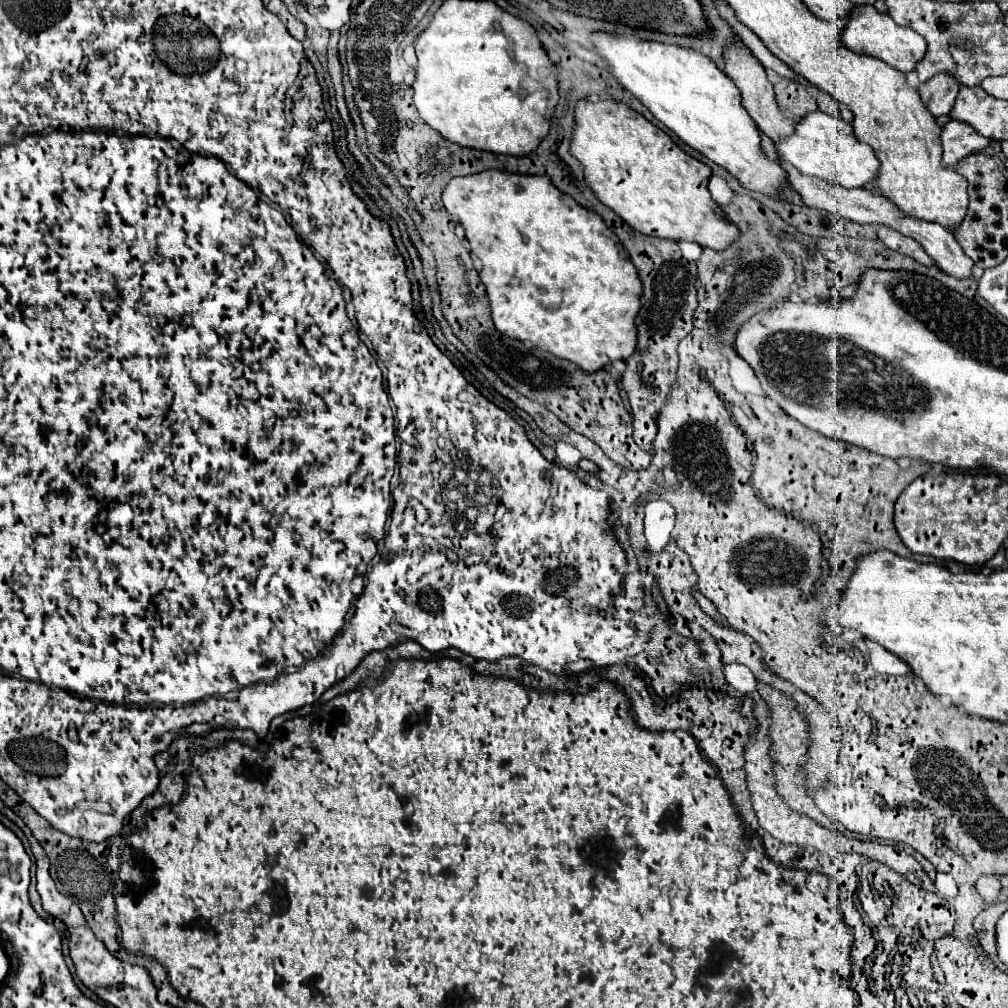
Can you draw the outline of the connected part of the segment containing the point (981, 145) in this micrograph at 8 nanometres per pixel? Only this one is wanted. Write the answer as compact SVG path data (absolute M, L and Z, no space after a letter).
M949 121L941 131L941 145L943 145L943 163L945 165L957 165L957 161L963 159L963 155L977 153L981 149L987 149L993 139L983 137L977 133L971 125Z

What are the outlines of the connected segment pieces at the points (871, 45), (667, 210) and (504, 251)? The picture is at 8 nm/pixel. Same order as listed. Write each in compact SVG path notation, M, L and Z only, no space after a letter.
M859 5L853 9L853 15L849 15L845 31L843 31L843 43L861 55L873 55L889 63L891 67L899 69L901 73L915 71L917 63L925 57L927 53L927 41L915 33L909 27L897 25L889 15L879 13L873 5Z
M585 101L577 103L575 111L575 131L571 141L571 155L575 155L585 167L585 181L595 191L597 199L611 207L623 221L627 221L635 231L651 237L671 239L671 241L693 241L701 247L709 247L715 251L727 249L731 243L739 239L739 229L733 227L731 235L731 221L723 213L723 209L711 199L707 189L707 181L711 169L681 151L671 137L647 121L643 115L635 113L623 103L617 101Z
M497 169L451 179L443 191L443 203L465 227L471 253L483 261L481 283L487 287L493 323L503 335L531 341L543 351L581 365L585 371L603 369L635 353L635 317L641 309L643 285L627 249L601 215L561 193L545 175L519 175Z

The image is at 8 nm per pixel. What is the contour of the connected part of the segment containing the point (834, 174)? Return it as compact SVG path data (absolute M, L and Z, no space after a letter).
M809 113L795 125L795 133L777 145L777 151L799 173L825 179L843 187L863 187L877 179L879 159L873 147L857 141L853 125L827 113Z

